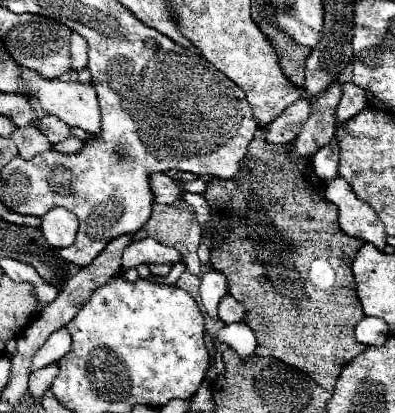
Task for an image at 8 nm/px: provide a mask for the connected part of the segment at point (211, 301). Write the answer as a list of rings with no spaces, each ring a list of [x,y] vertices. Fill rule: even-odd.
[[[213,270],[213,272],[207,272],[203,278],[201,278],[201,288],[199,288],[199,294],[201,294],[201,300],[203,300],[203,306],[205,306],[205,312],[212,319],[217,319],[217,304],[221,302],[221,298],[227,294],[227,280],[221,272]]]

